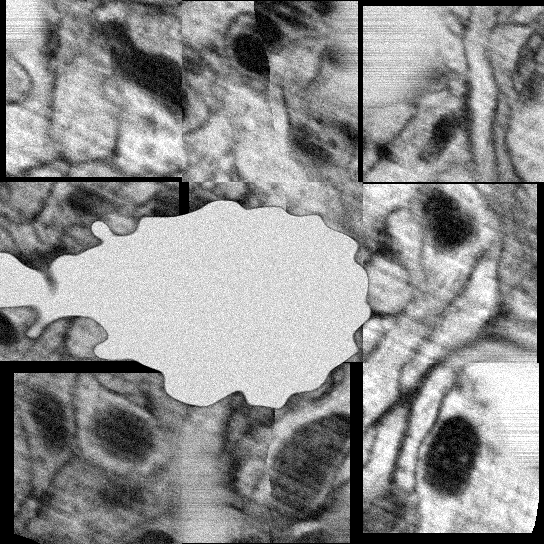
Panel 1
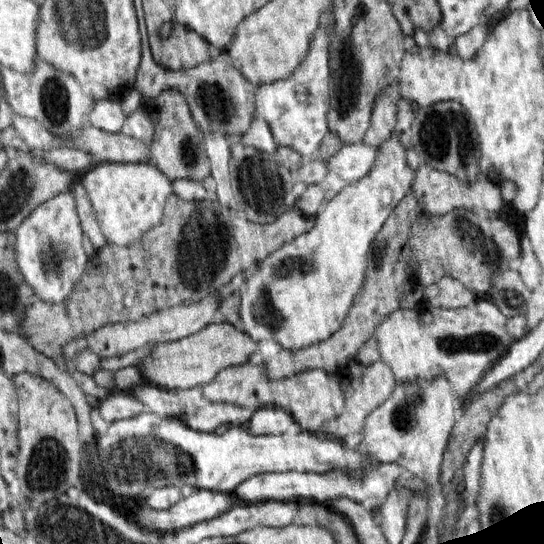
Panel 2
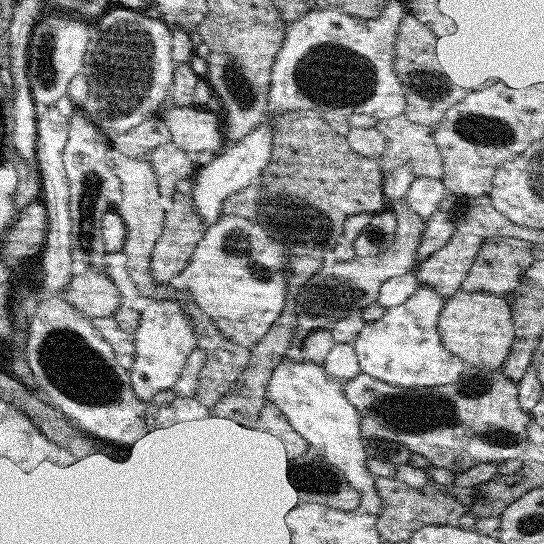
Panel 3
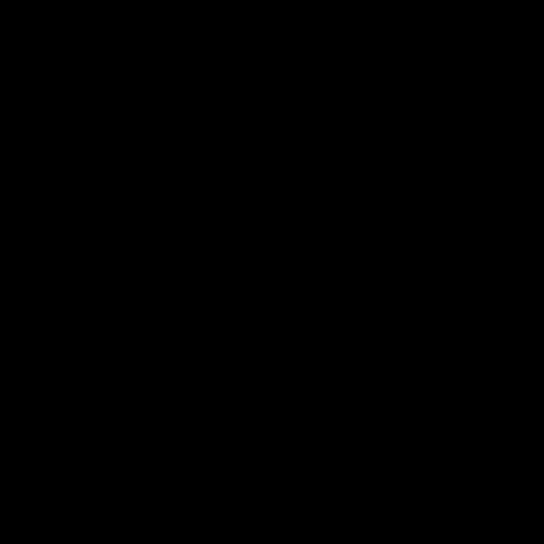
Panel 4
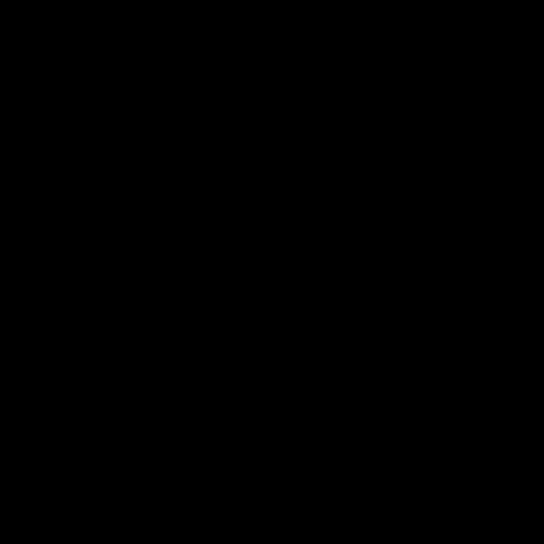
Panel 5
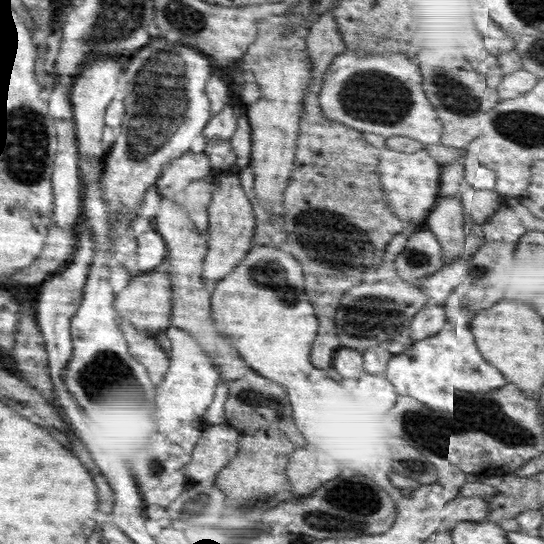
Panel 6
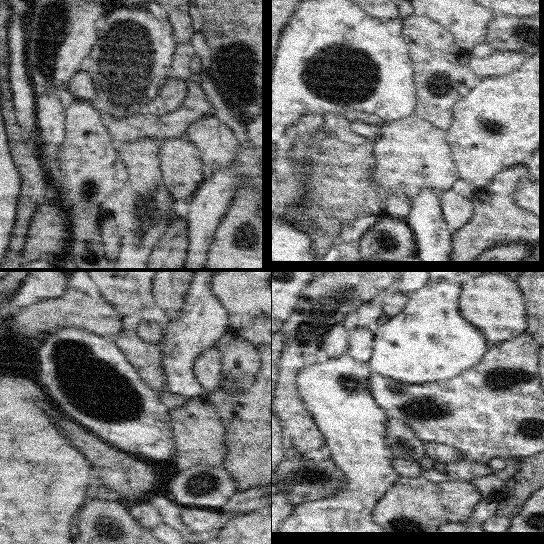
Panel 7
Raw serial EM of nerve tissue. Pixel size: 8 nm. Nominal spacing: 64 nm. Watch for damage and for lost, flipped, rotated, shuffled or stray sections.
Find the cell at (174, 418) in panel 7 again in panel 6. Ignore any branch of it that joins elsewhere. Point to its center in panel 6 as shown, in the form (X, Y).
(218, 446)

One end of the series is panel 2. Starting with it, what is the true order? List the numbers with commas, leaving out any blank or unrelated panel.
2, 1, 6, 3, 7

